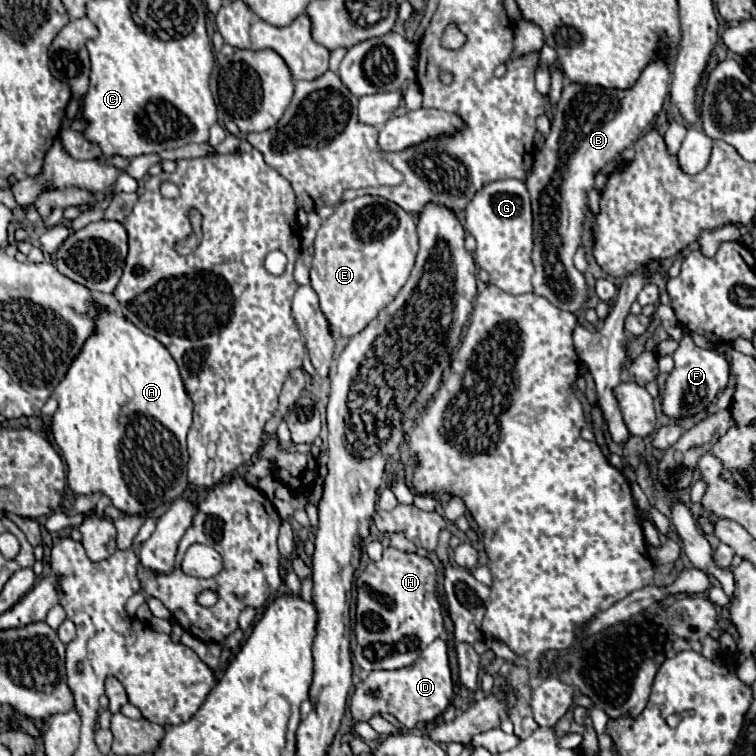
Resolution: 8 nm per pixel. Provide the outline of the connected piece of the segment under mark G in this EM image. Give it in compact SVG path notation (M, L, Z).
M520 180L488 182L474 194L464 210L464 228L476 238L476 262L490 274L490 284L508 294L532 292L532 208L530 194Z

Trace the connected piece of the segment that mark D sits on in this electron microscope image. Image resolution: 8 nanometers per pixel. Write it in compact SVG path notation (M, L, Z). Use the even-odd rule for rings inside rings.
M442 638L434 640L420 658L406 668L400 670L374 670L368 678L356 688L350 710L354 720L370 720L374 714L388 714L394 716L402 728L414 730L418 722L432 722L440 716L454 696L454 684L448 668L448 652L446 642Z

